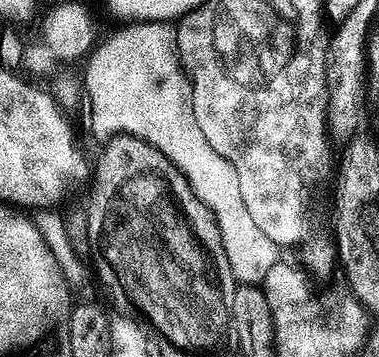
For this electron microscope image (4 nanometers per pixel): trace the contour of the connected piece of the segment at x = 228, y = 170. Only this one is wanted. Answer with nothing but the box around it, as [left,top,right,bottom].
[83,21,279,284]

